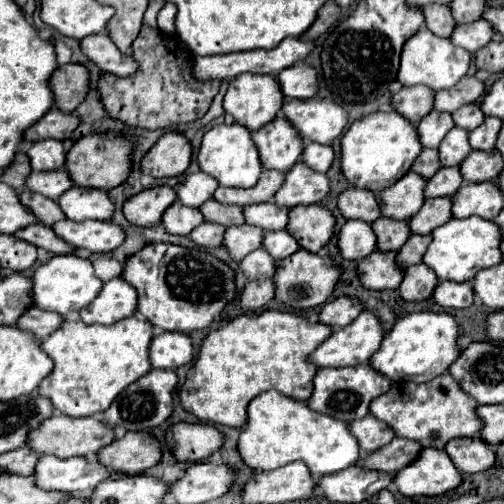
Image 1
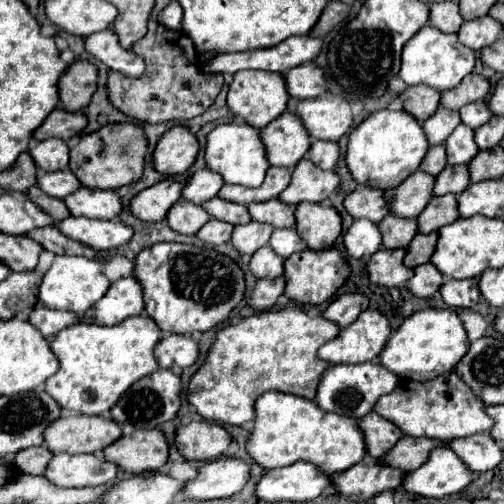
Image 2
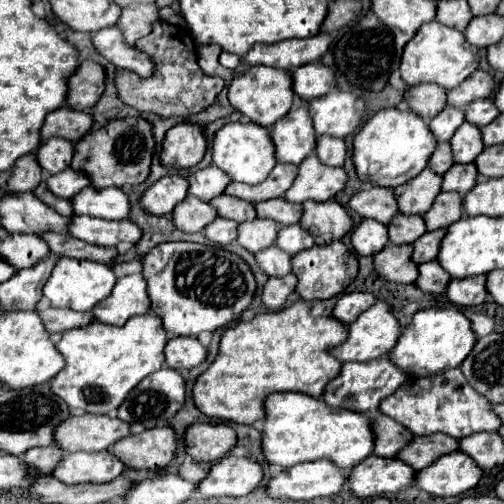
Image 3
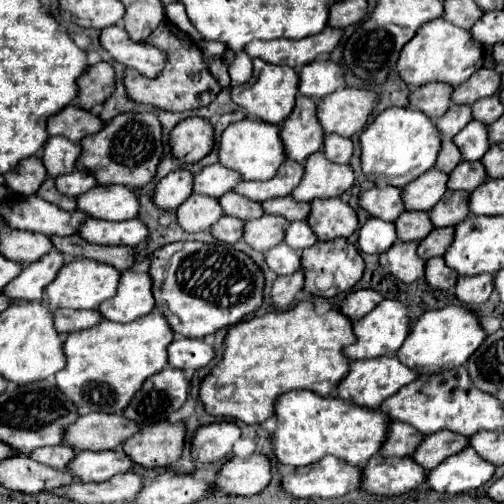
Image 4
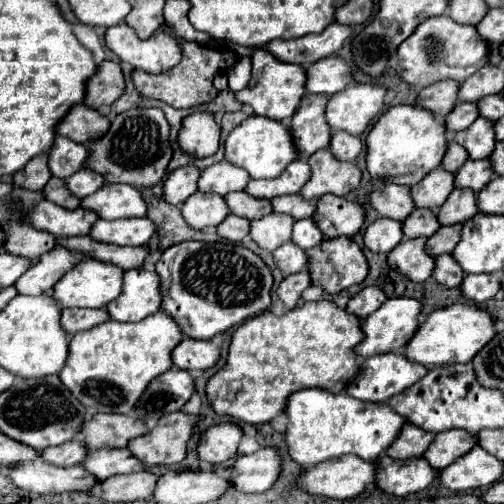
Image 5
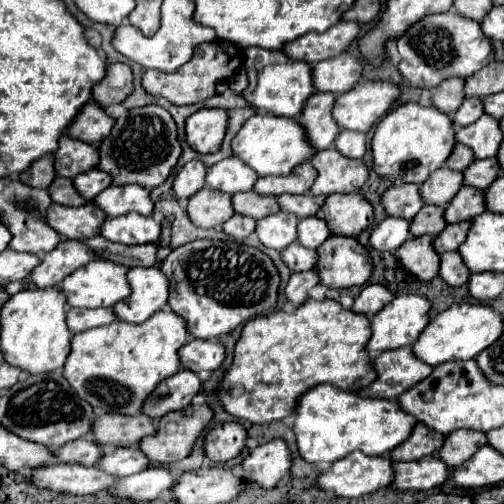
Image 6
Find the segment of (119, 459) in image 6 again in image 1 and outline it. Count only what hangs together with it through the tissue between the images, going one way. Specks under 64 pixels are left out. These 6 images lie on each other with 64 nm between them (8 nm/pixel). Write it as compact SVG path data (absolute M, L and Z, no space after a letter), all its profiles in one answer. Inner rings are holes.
M42 456L36 464L34 476L38 486L44 490L90 494L96 484L112 476L112 470L102 466L96 458L74 456L68 460L60 460L58 456Z

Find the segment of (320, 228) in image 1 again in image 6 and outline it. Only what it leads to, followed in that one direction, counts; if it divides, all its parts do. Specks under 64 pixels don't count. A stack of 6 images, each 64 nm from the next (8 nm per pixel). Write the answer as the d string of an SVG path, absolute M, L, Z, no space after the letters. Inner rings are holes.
M330 194L316 214L328 222L332 234L360 234L374 222L374 208L360 194Z

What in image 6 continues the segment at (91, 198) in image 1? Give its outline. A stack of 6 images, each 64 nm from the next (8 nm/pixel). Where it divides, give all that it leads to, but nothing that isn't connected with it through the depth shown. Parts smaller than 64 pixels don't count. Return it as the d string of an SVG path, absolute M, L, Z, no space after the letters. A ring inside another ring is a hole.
M126 184L126 186L110 186L94 200L110 218L124 216L130 212L138 214L152 214L154 202L150 198L150 190L142 188L140 184Z

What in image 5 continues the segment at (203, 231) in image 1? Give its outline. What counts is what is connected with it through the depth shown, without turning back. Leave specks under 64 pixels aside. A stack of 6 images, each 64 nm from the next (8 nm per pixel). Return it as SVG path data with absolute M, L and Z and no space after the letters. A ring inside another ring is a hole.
M230 214L220 226L218 226L218 234L222 238L228 238L232 242L240 242L246 234L248 234L248 228L250 228L250 220L244 220L240 216L234 216Z

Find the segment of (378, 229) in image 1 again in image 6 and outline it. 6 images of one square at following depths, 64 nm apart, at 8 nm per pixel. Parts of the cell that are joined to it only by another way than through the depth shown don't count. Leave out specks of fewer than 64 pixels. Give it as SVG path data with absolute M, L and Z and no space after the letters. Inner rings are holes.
M426 204L412 220L410 232L412 236L424 236L424 234L434 234L438 236L444 228L446 228L446 220L444 220L444 206L434 206L434 204Z

